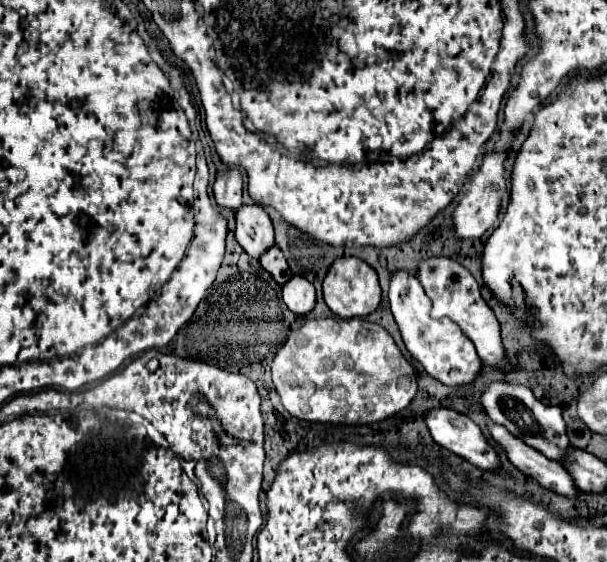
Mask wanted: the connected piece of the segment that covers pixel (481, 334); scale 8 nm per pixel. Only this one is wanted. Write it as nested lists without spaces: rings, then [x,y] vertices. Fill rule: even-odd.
[[[429,257],[419,261],[417,265],[417,277],[419,283],[423,285],[427,297],[433,303],[433,317],[449,317],[453,319],[461,331],[473,341],[479,357],[495,367],[509,367],[507,359],[505,359],[505,351],[501,345],[501,335],[499,335],[499,321],[493,315],[493,311],[489,309],[489,305],[483,301],[481,291],[477,281],[473,279],[473,275],[459,265],[457,261],[449,259],[449,257]]]

